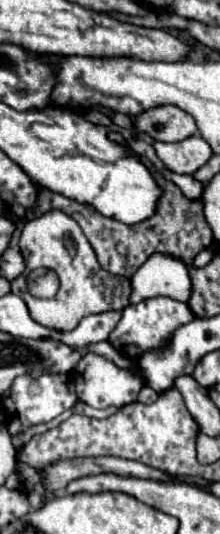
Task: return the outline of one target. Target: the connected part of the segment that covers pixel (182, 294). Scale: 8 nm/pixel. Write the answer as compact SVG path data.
M156 252L130 278L130 304L138 304L154 296L168 296L180 302L188 302L188 294L192 292L188 278L190 276L186 272L184 260Z

